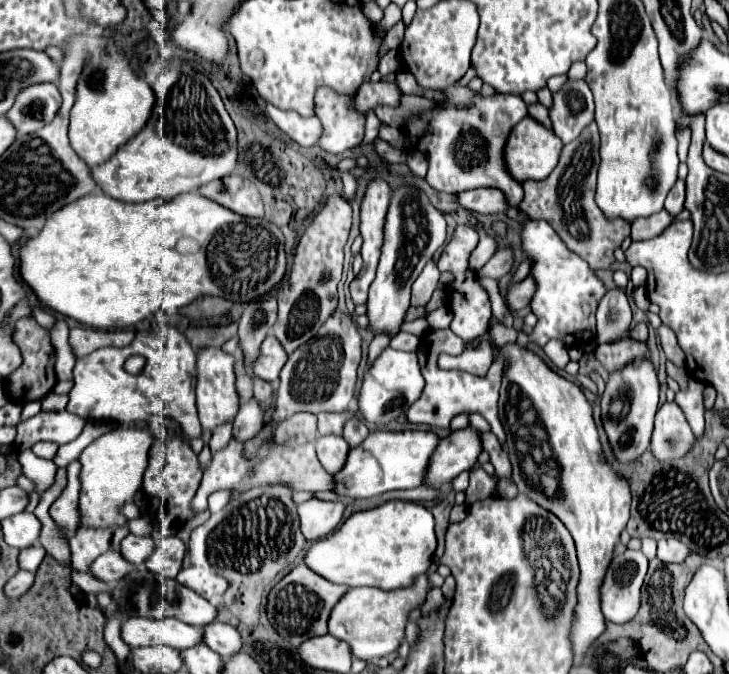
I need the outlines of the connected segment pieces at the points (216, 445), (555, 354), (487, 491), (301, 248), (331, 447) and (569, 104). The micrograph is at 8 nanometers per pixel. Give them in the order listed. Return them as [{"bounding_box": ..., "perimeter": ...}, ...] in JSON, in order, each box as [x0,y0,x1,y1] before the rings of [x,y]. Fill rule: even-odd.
[{"bounding_box":[209,421,232,452],"perimeter":[[[232,421],[226,425],[220,425],[218,429],[214,429],[212,433],[212,440],[209,443],[210,450],[216,452],[222,447],[228,445],[228,441],[232,439]]]},{"bounding_box":[543,339,570,369],"perimeter":[[[552,339],[550,343],[547,343],[543,350],[550,361],[556,367],[560,367],[560,369],[564,369],[566,363],[570,361],[570,359],[568,359],[568,351],[566,351],[566,347],[564,347],[560,341],[556,341],[556,339]]]},{"bounding_box":[466,467,498,505],"perimeter":[[[480,467],[472,469],[470,471],[470,485],[466,489],[466,505],[490,497],[494,493],[494,489],[496,489],[496,483],[498,483],[496,473],[489,475],[488,473],[484,473]]]},{"bounding_box":[272,195,352,353],"perimeter":[[[332,195],[312,215],[304,235],[300,237],[286,281],[280,281],[278,285],[278,319],[272,327],[274,337],[280,341],[286,353],[294,353],[302,343],[310,341],[318,333],[320,325],[336,309],[338,305],[336,287],[342,275],[344,245],[348,241],[350,225],[352,225],[352,207],[342,197]],[[324,269],[330,269],[332,273],[328,285],[318,283]]]},{"bounding_box":[316,435,348,473],"perimeter":[[[322,435],[316,439],[316,455],[318,461],[322,463],[322,467],[328,473],[338,473],[338,469],[342,469],[346,455],[348,455],[348,443],[344,441],[344,437],[340,435]]]},{"bounding_box":[550,81,594,145],"perimeter":[[[568,81],[558,93],[554,93],[550,119],[554,133],[564,145],[574,141],[582,129],[594,121],[594,101],[586,81]]]}]

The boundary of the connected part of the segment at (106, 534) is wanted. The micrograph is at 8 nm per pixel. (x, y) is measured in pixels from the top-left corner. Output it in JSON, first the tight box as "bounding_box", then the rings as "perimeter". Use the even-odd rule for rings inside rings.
{"bounding_box":[70,527,112,571],"perimeter":[[[80,527],[70,537],[70,551],[72,551],[72,565],[78,571],[88,571],[90,563],[110,549],[112,529],[90,529]]]}

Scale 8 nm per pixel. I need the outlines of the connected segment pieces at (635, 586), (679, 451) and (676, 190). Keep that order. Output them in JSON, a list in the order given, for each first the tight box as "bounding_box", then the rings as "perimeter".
[{"bounding_box":[600,549,648,623],"perimeter":[[[626,549],[622,555],[612,557],[608,571],[606,571],[606,577],[600,585],[600,607],[602,607],[606,621],[626,623],[638,613],[640,589],[642,589],[642,583],[646,577],[646,569],[648,569],[648,559],[644,553],[634,553],[634,551]]]},{"bounding_box":[652,403,694,459],"perimeter":[[[664,403],[656,413],[652,433],[652,453],[656,459],[680,459],[694,443],[694,433],[676,403]]]},{"bounding_box":[664,179,684,215],"perimeter":[[[678,179],[676,185],[670,189],[664,209],[666,209],[668,213],[672,213],[672,215],[678,215],[678,213],[684,209],[684,181]]]}]

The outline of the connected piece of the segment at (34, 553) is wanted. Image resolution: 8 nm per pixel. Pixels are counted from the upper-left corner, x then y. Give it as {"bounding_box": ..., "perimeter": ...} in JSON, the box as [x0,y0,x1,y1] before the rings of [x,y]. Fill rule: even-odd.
{"bounding_box":[20,545,46,571],"perimeter":[[[36,545],[36,547],[28,547],[28,549],[22,549],[20,551],[20,569],[26,569],[26,571],[36,571],[38,565],[42,563],[46,551],[42,545]]]}

